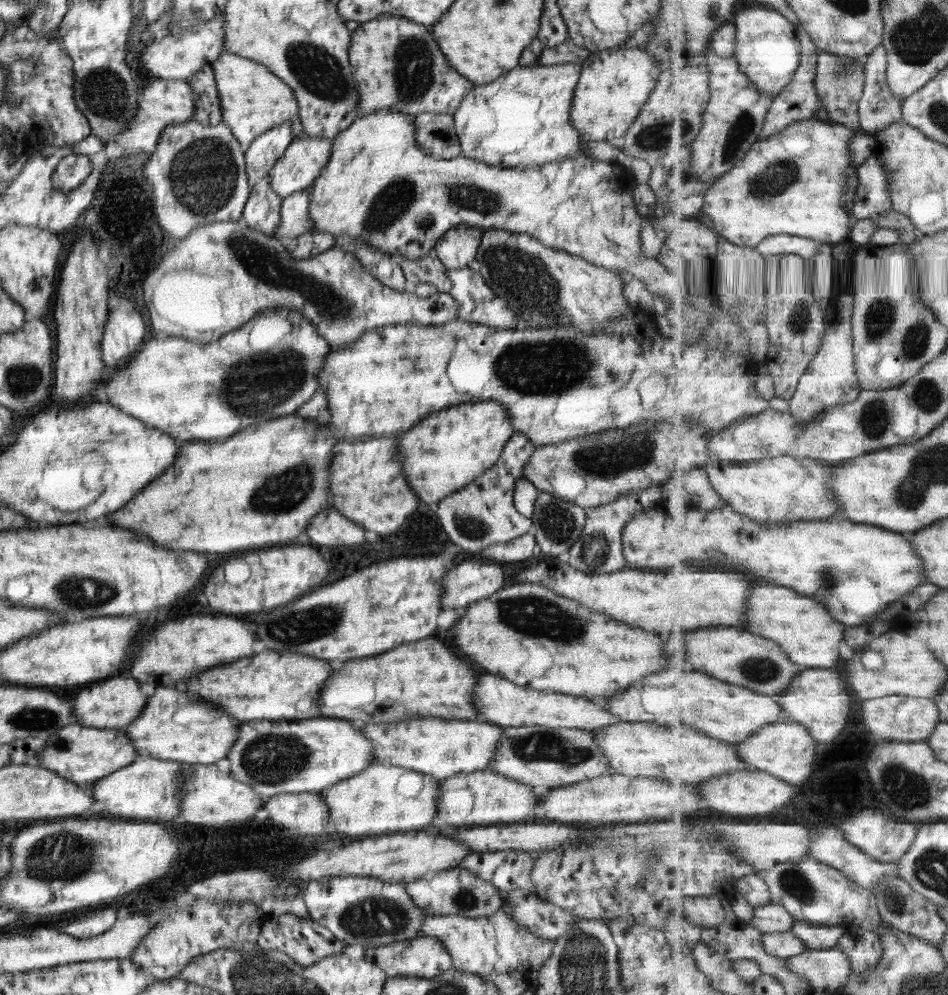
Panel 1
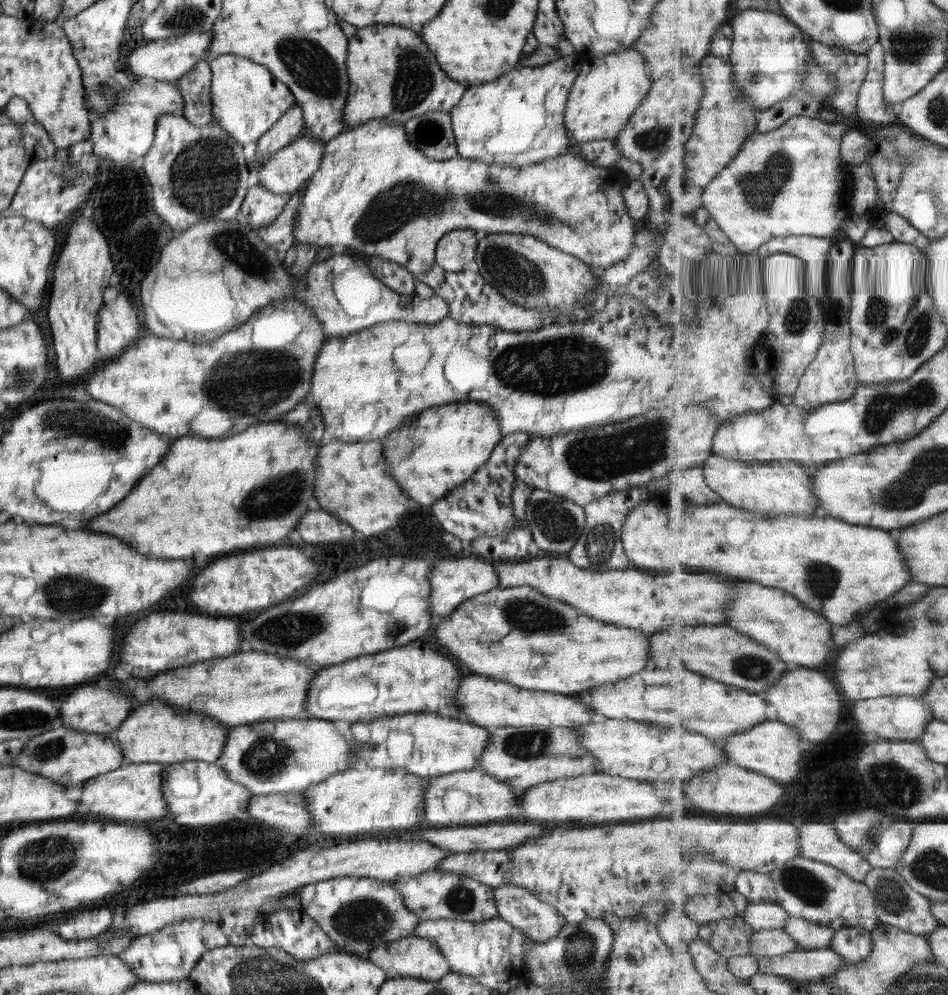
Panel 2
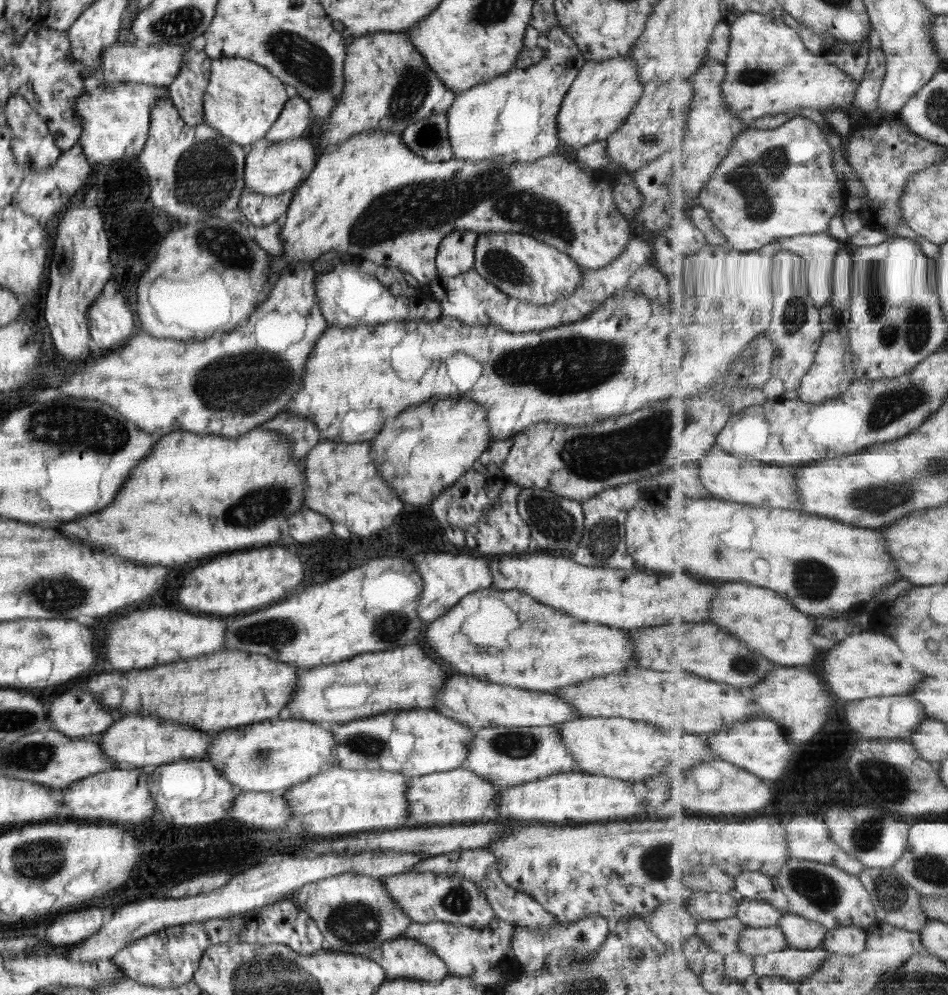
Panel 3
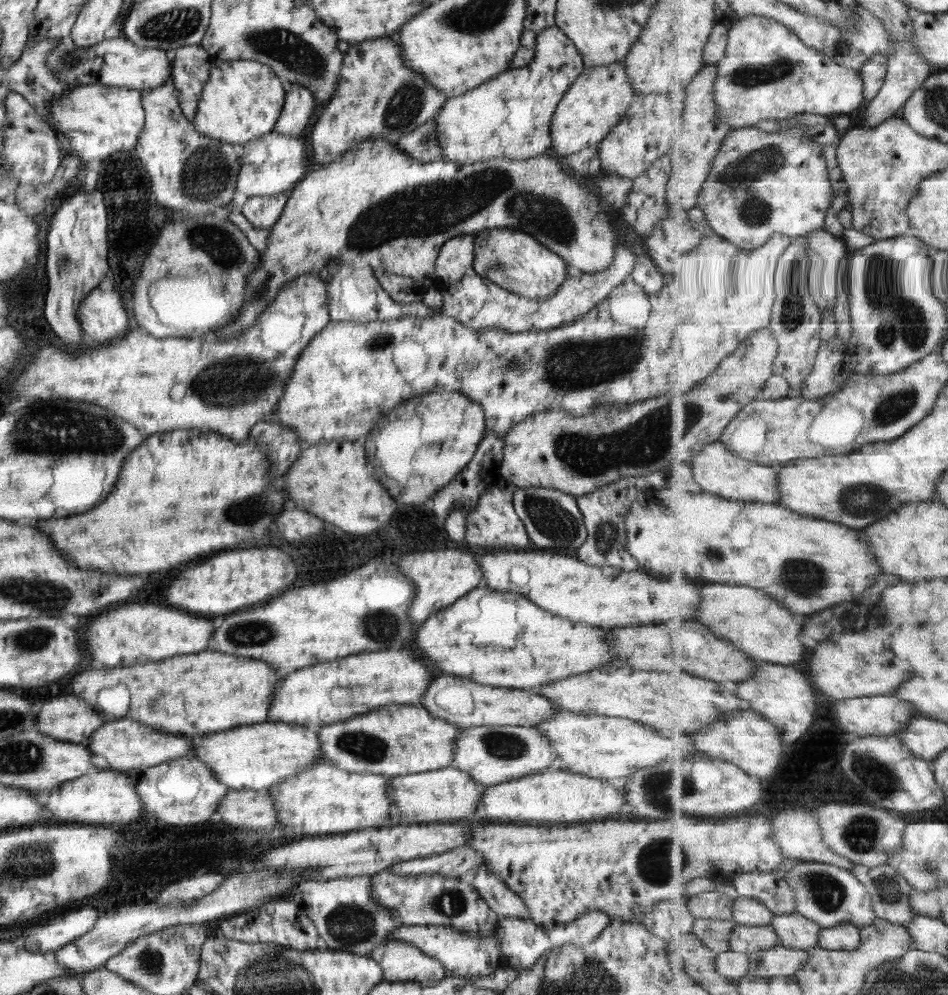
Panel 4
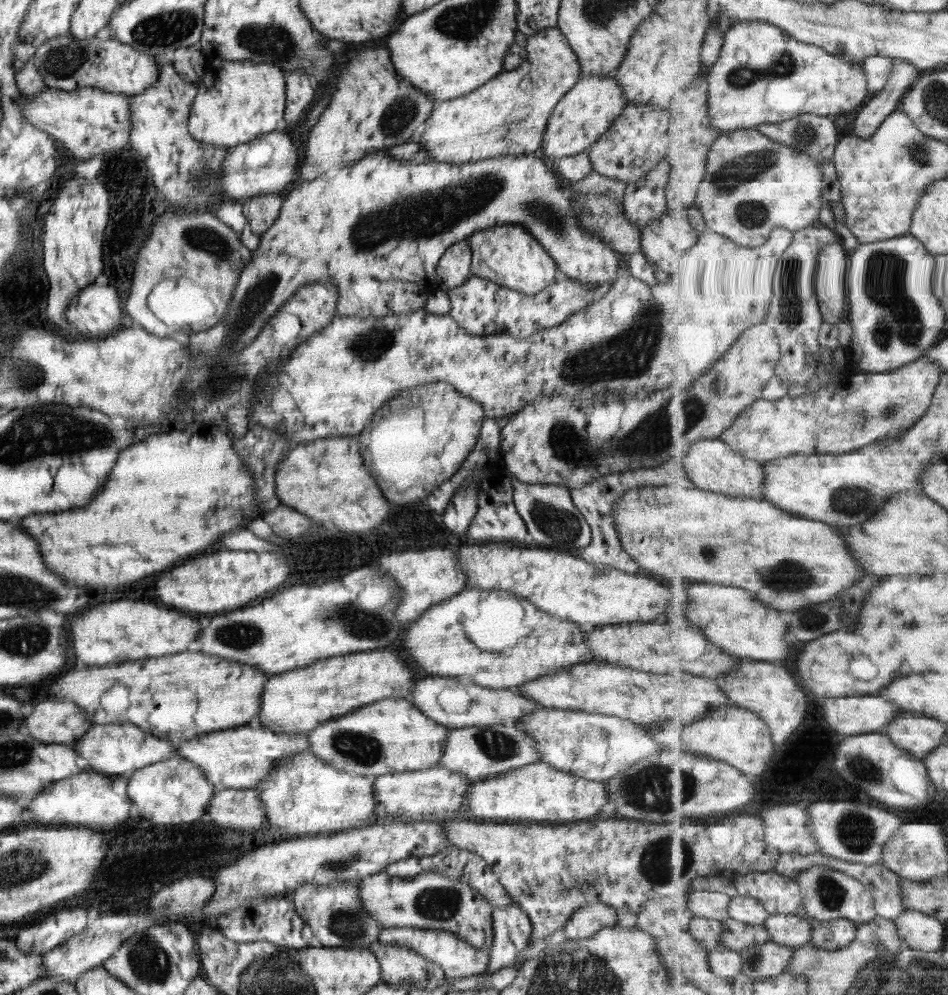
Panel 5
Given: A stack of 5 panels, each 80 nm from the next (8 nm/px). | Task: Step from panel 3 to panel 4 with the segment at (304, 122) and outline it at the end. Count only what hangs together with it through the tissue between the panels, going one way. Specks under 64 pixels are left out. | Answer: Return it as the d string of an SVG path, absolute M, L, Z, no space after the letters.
M292 84L284 93L284 102L273 131L298 138L313 114L315 98L300 84Z

